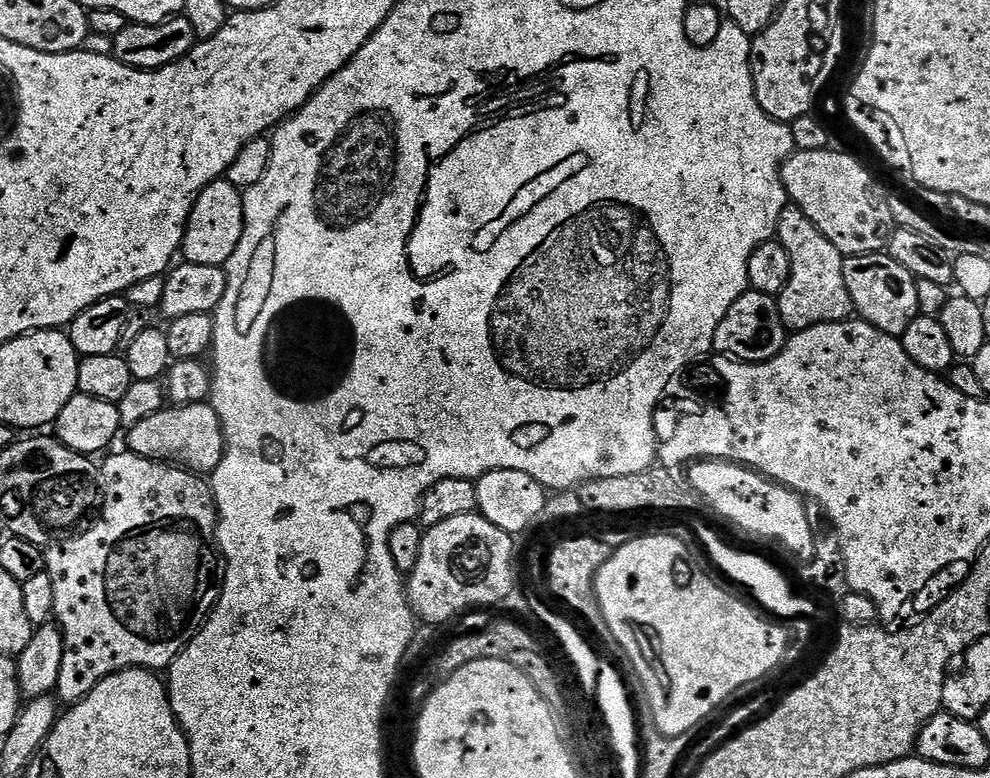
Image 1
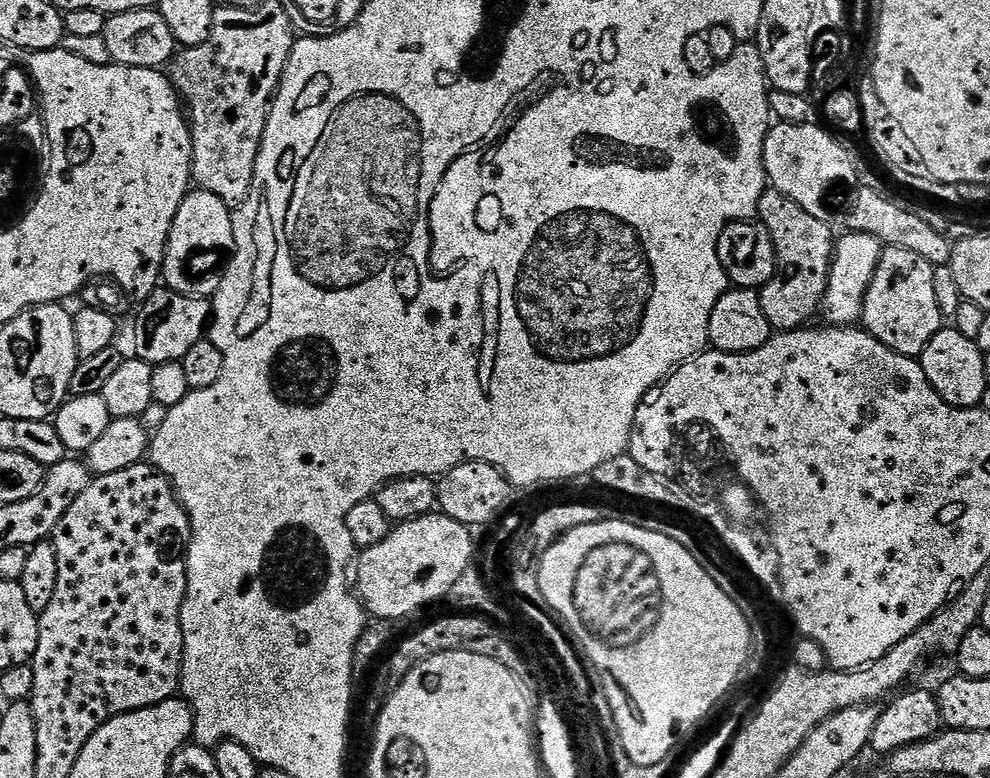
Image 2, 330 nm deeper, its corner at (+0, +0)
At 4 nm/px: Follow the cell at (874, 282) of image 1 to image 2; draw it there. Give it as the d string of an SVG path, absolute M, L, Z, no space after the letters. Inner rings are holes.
M885 247L866 290L860 315L864 331L890 346L890 350L918 358L922 350L930 346L930 338L934 338L934 334L938 334L946 324L946 317L938 310L938 298L934 295L935 273L936 268L919 254Z

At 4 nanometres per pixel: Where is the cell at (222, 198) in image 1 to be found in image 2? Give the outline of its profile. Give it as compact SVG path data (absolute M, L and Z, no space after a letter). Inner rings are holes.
M203 190L189 191L182 206L178 206L178 214L172 223L168 249L164 255L162 280L167 287L187 296L215 297L236 252L233 215L233 209L222 202L218 194Z

